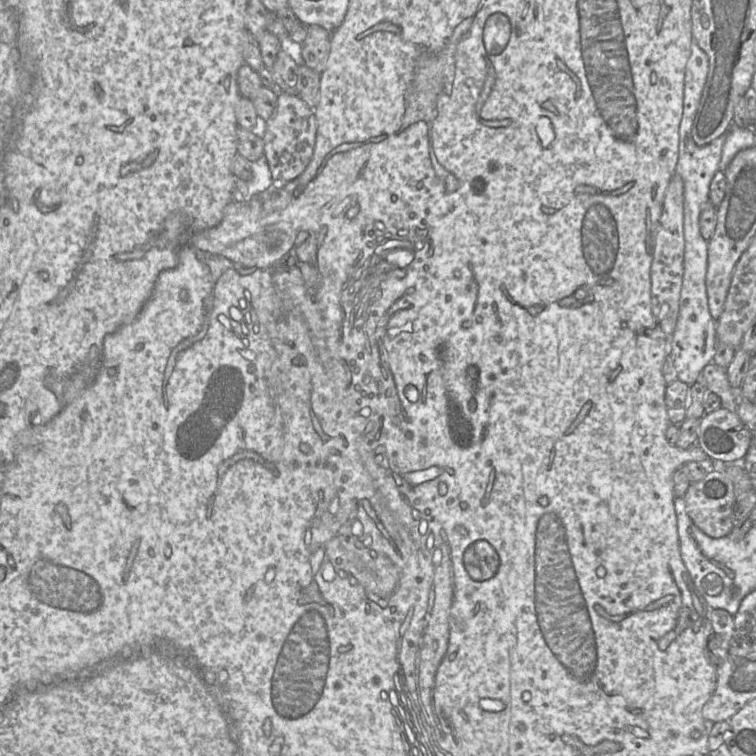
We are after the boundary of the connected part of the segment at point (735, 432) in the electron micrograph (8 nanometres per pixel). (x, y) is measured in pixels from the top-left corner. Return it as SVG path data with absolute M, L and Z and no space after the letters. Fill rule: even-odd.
M720 407L705 414L699 423L697 444L708 457L724 463L742 463L753 439L753 433L740 418L731 411Z

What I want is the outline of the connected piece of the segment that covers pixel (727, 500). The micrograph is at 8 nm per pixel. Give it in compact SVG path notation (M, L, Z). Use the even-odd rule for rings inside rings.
M710 471L702 480L690 483L684 500L687 514L706 535L722 538L732 531L736 498L733 483L723 472Z

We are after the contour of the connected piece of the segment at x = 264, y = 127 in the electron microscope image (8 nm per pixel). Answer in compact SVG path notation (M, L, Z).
M279 91L273 115L261 122L258 132L261 132L264 156L275 182L290 182L304 172L313 156L317 135L317 118L313 108L298 95Z

